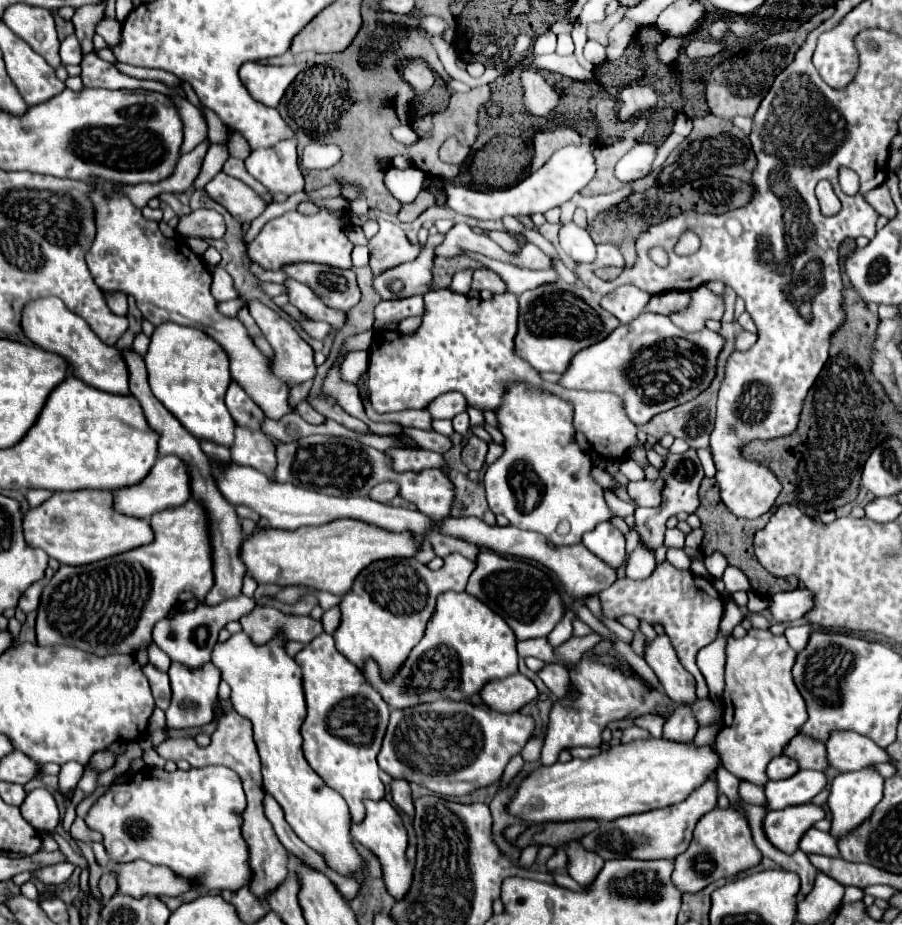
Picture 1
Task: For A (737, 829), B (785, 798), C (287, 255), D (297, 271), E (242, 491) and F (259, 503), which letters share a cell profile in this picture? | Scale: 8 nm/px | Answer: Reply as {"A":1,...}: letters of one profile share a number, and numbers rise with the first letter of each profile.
{"A":1,"B":2,"C":3,"D":4,"E":5,"F":5}

